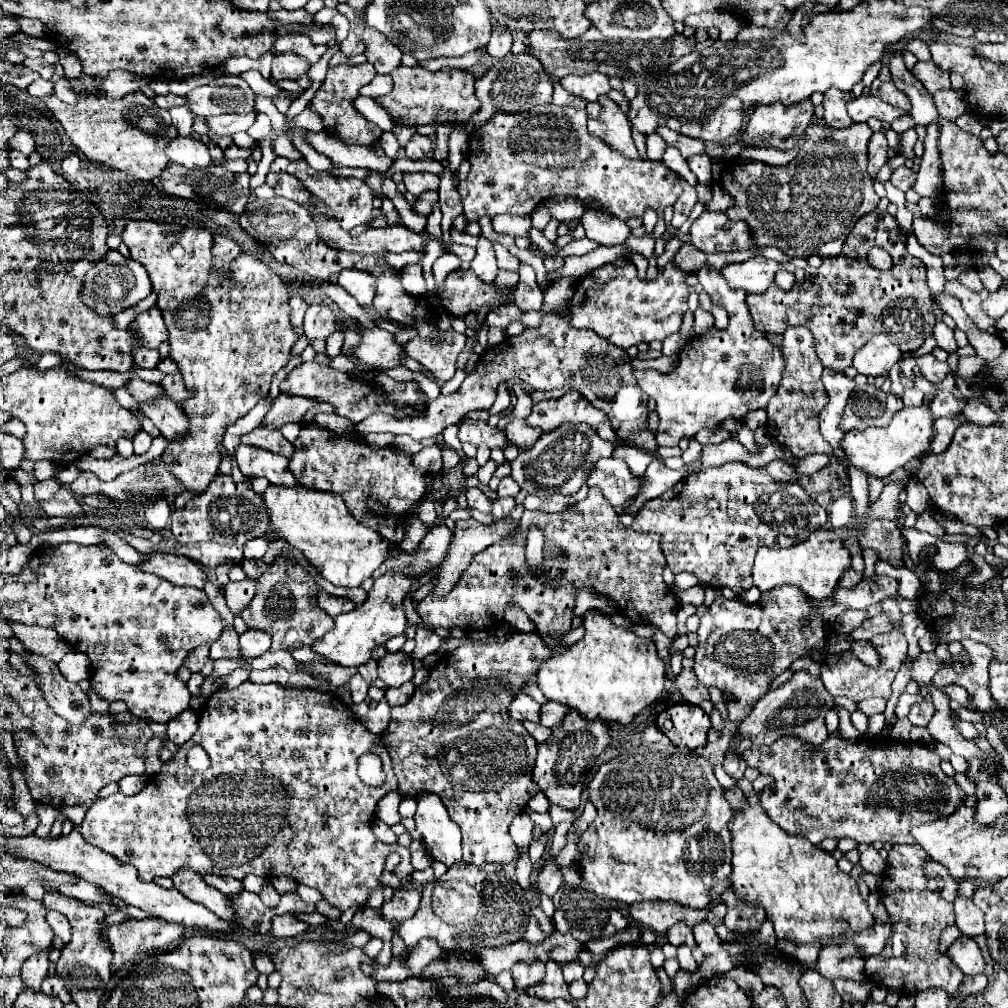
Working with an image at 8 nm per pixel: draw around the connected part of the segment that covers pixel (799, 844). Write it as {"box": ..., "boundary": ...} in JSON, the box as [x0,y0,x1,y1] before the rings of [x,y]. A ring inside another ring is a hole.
{"box":[730,806,874,946],"boundary":[[[748,806],[742,814],[736,814],[730,824],[730,830],[734,852],[730,874],[732,890],[736,890],[736,896],[744,902],[758,904],[766,910],[766,918],[774,924],[778,940],[786,938],[796,946],[810,942],[820,942],[824,946],[832,938],[848,938],[856,932],[862,932],[864,928],[872,928],[874,916],[868,912],[868,906],[860,896],[854,878],[842,872],[828,852],[810,844],[802,836],[786,834],[776,822],[766,816],[760,806]]]}

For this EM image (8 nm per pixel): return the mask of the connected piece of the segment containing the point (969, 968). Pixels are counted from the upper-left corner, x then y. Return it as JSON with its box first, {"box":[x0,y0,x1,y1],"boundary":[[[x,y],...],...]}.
{"box":[948,936,984,976],"boundary":[[[962,936],[958,938],[950,948],[948,948],[948,958],[966,974],[966,976],[976,976],[984,972],[984,958],[982,952],[978,948],[978,944],[968,938]]]}

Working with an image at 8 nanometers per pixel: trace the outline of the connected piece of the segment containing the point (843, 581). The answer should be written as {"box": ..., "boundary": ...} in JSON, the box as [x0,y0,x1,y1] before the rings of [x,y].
{"box":[840,566,862,588],"boundary":[[[850,566],[850,568],[844,570],[844,574],[842,574],[842,578],[840,578],[840,586],[842,586],[842,588],[850,588],[850,586],[858,584],[860,578],[862,578],[862,574],[856,572],[856,570]]]}

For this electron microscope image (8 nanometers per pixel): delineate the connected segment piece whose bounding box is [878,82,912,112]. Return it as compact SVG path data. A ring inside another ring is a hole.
M884 82L882 86L880 86L880 92L878 92L878 96L884 100L884 102L888 102L890 106L894 106L894 108L904 108L906 112L910 112L912 108L908 108L908 104L910 104L910 100L892 84L892 82Z

